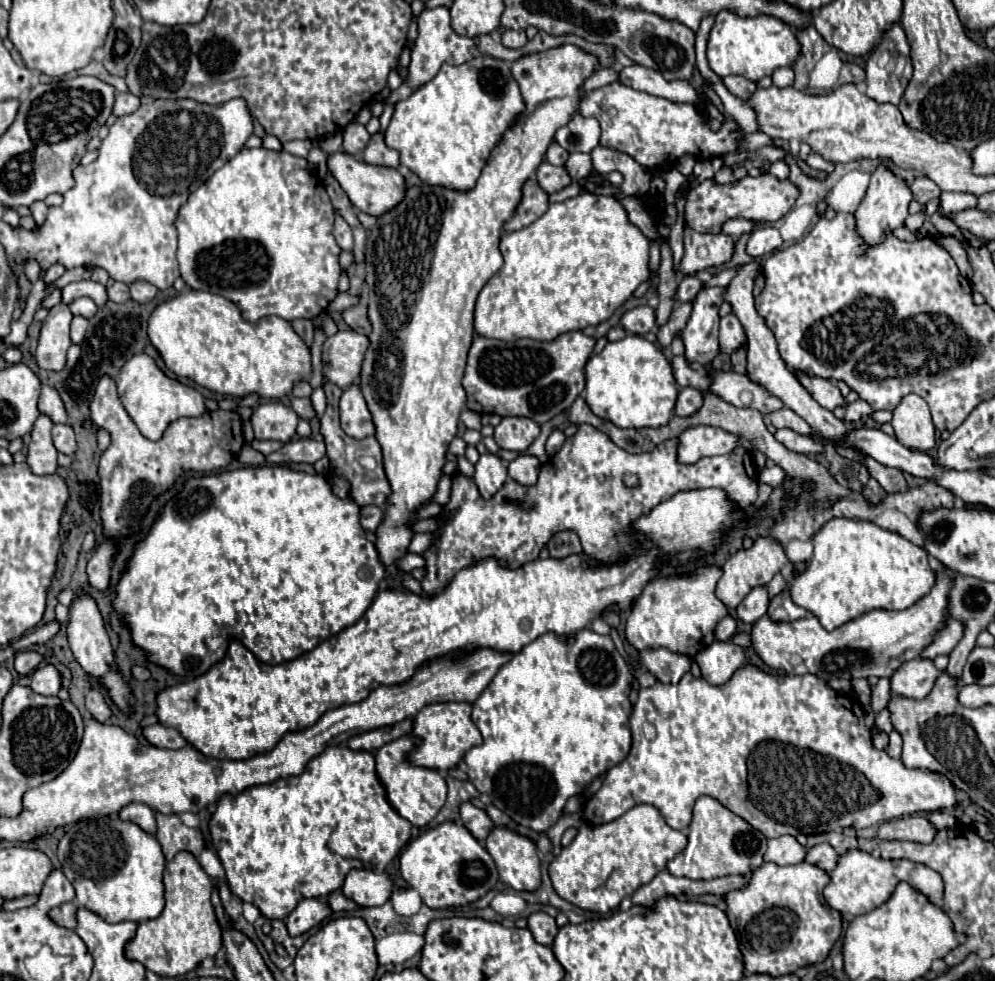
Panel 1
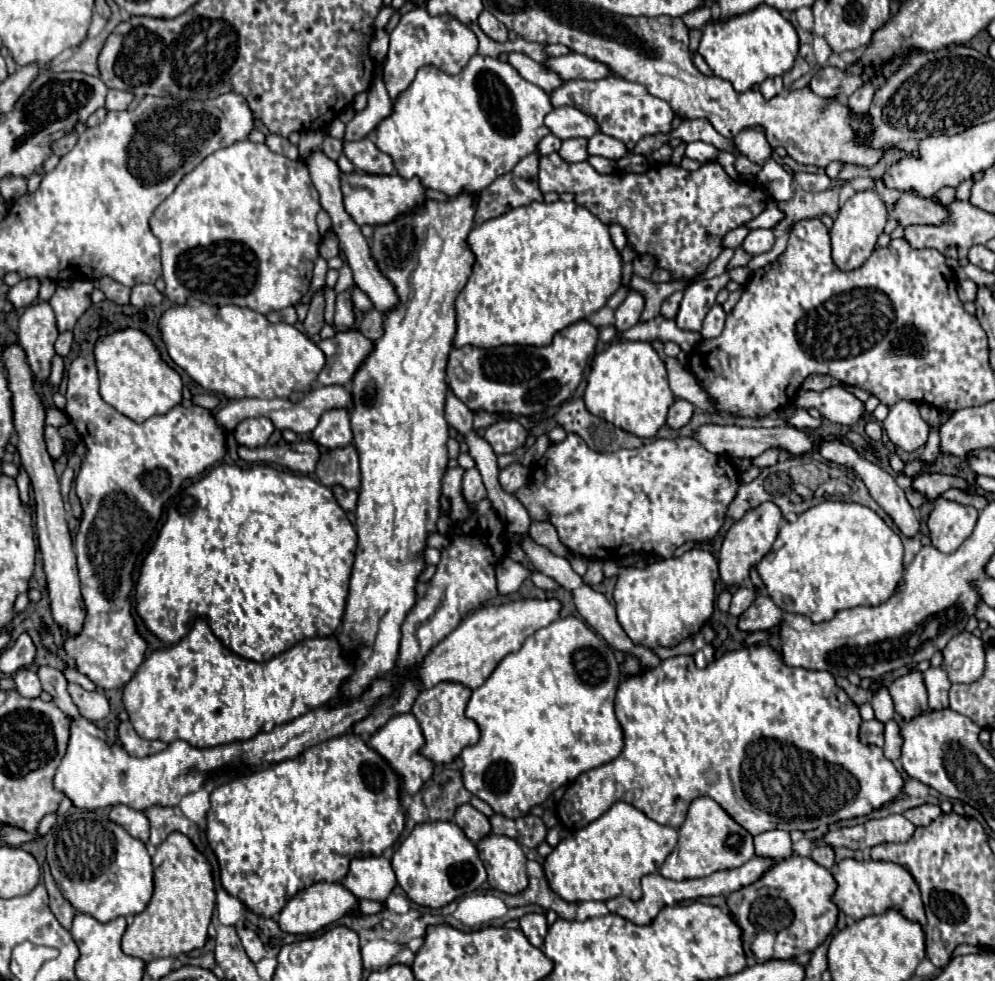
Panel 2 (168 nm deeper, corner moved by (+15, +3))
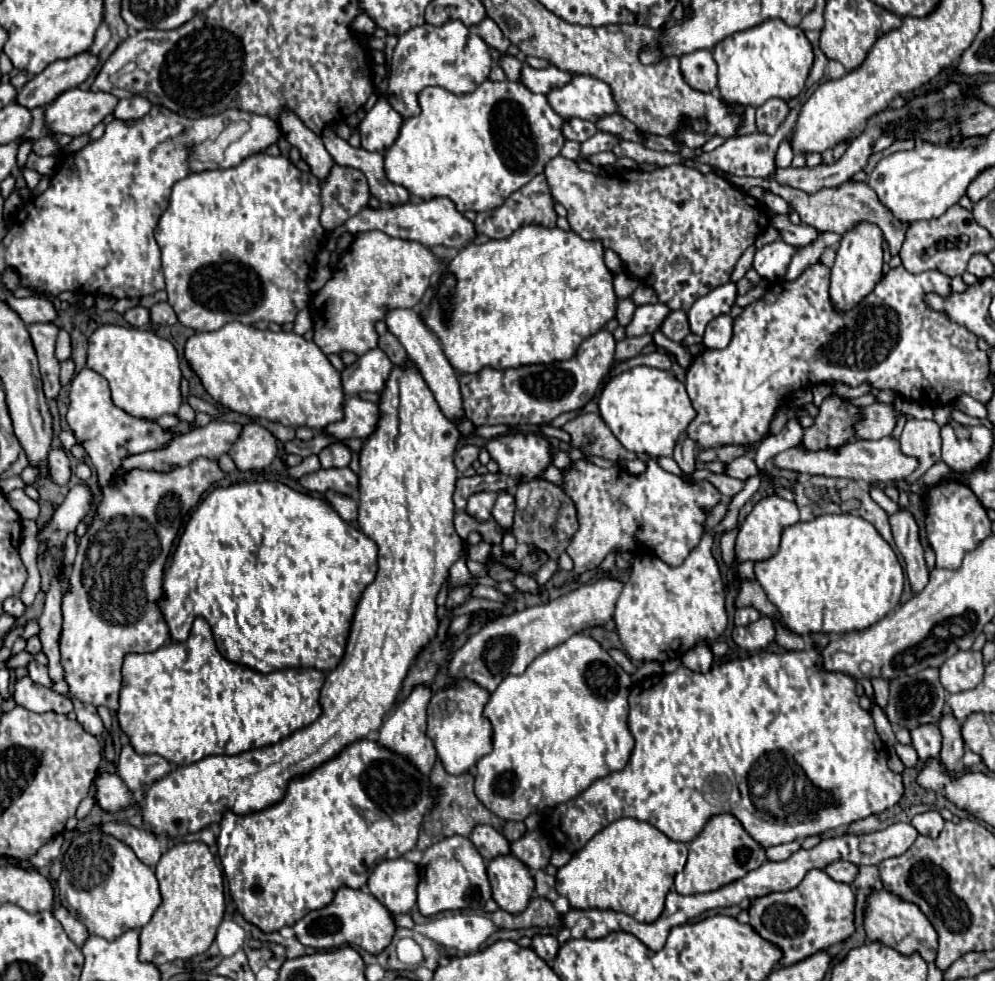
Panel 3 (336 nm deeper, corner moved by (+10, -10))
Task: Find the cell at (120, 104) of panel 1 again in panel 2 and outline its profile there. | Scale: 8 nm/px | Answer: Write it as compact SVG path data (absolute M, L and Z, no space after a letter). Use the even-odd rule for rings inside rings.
M110 89L108 91L108 97L106 97L106 109L108 111L124 111L130 105L132 99L134 99L134 95L128 93L128 91Z

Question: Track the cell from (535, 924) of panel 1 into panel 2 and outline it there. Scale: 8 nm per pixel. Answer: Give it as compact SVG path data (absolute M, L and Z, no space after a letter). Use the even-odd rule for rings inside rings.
M530 913L530 915L524 915L520 919L520 929L522 929L522 933L526 935L526 939L534 947L542 947L544 937L546 937L546 931L548 931L548 923L546 923L546 917L544 915Z

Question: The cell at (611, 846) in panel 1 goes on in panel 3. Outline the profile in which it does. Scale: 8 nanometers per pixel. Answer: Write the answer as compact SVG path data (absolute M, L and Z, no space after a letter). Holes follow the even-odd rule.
M621 818L597 832L573 858L557 872L557 892L565 896L575 910L617 910L633 916L637 922L653 922L665 906L665 894L671 890L673 876L683 870L687 846L669 840L655 826Z

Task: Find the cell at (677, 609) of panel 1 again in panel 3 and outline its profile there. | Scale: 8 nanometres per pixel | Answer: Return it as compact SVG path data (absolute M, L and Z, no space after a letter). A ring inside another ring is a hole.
M709 528L699 546L675 568L649 554L635 558L613 614L617 634L633 662L681 658L693 646L701 642L709 644L723 634L727 626L725 590L719 566L711 554L713 538L715 528Z

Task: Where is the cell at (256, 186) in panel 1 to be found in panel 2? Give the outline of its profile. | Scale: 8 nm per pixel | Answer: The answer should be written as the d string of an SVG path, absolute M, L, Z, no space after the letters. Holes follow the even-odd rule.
M236 141L230 147L214 151L182 177L172 195L150 217L152 233L162 243L164 295L176 305L186 305L192 297L216 307L248 307L262 315L296 305L310 287L320 245L316 225L320 209L316 187L302 159L292 161L270 151L268 145L252 141Z

